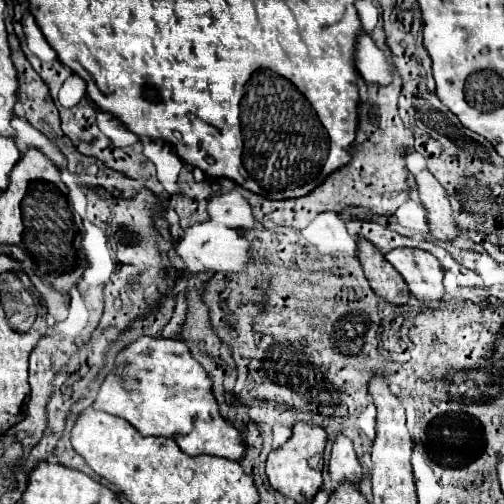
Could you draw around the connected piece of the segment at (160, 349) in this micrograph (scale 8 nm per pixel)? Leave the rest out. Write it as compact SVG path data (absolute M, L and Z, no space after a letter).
M140 337L126 347L116 357L116 369L104 379L92 407L126 419L142 435L172 437L192 457L220 455L230 461L244 457L246 445L240 431L220 415L212 381L184 341Z

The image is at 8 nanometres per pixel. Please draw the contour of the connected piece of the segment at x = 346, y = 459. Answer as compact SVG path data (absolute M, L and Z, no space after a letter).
M338 435L338 439L334 441L330 457L330 477L336 483L350 481L354 485L358 485L362 479L362 465L354 453L352 441L344 435Z

